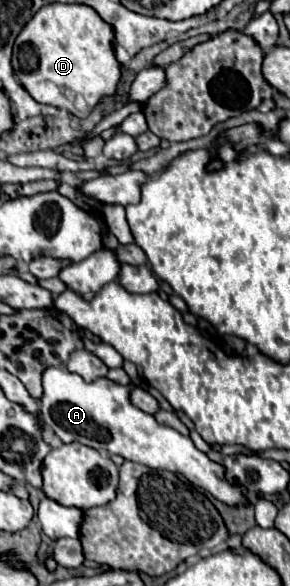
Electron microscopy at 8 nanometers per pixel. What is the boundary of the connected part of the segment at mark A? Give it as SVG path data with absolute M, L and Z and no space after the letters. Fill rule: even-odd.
M47 368L43 372L41 418L67 444L77 440L95 450L119 454L125 460L149 468L183 474L191 484L201 486L227 506L239 506L241 500L251 502L247 488L239 488L235 480L229 482L221 464L209 460L205 452L197 450L189 436L159 424L151 414L135 408L129 400L129 392L131 386L119 386L107 378L87 384L81 376L67 372L67 368Z

